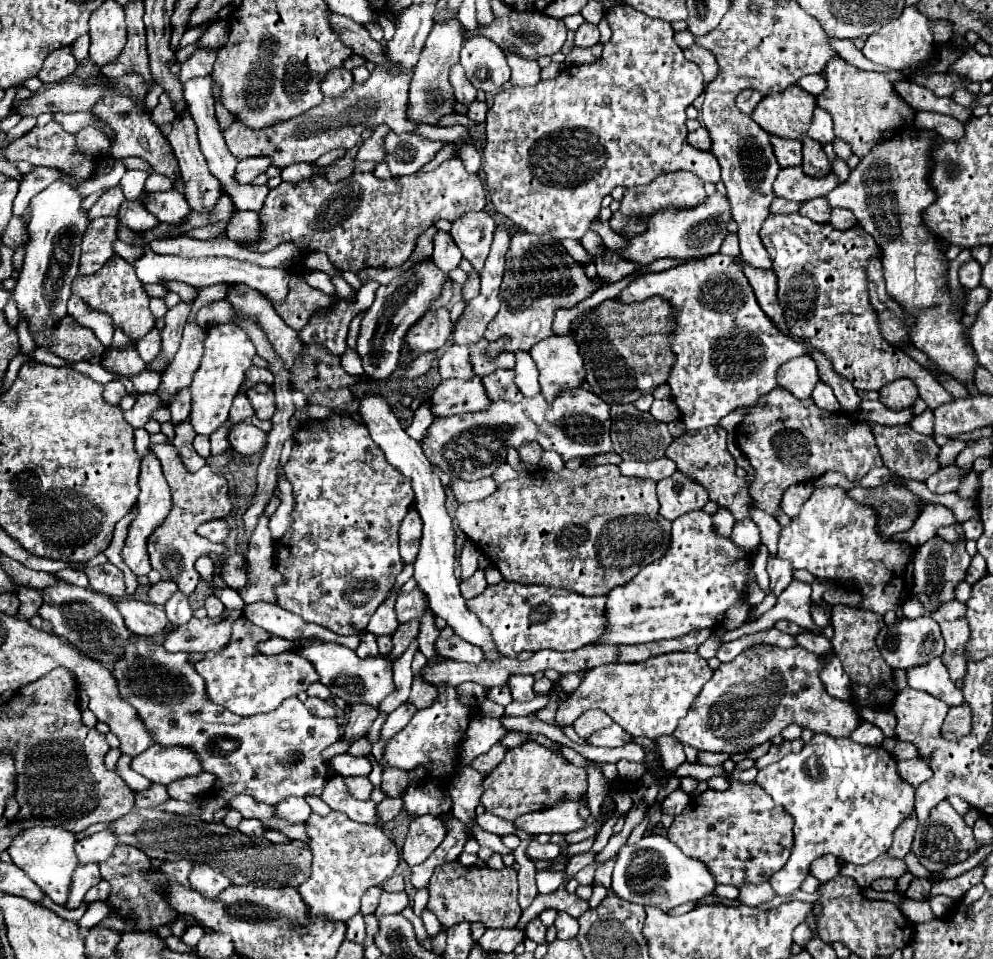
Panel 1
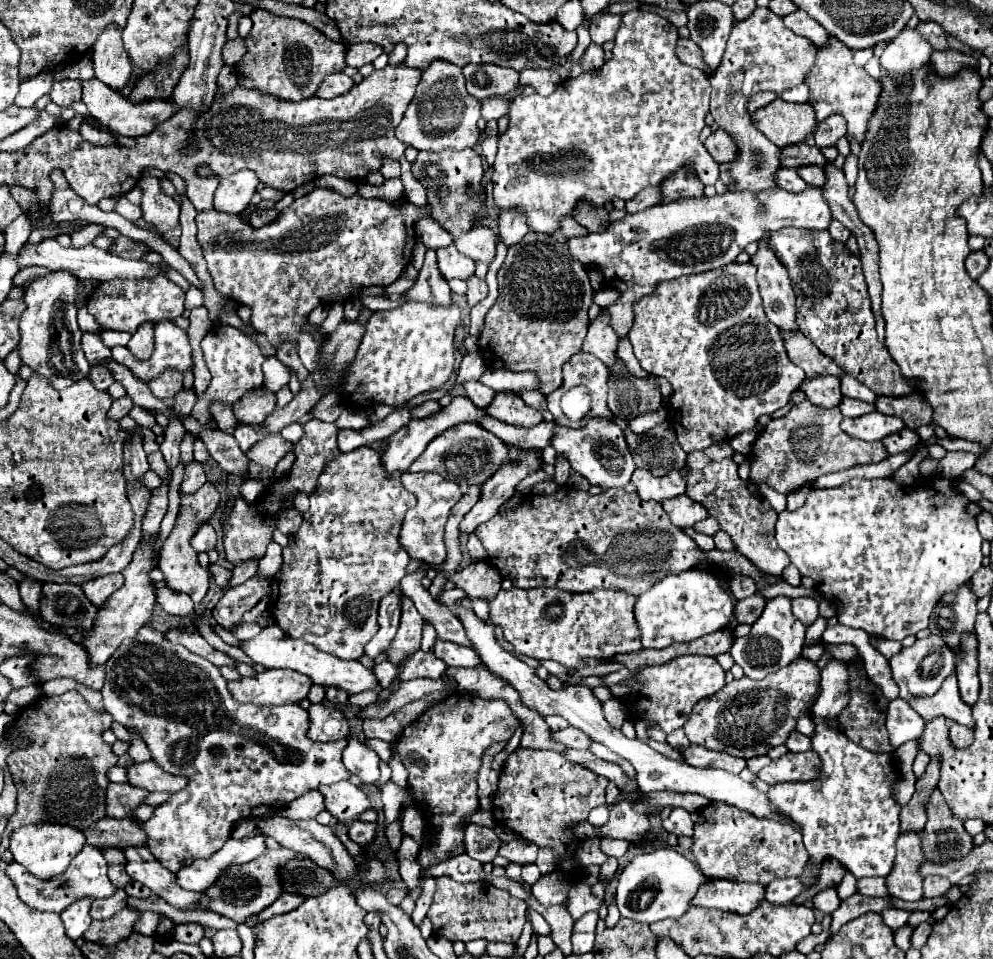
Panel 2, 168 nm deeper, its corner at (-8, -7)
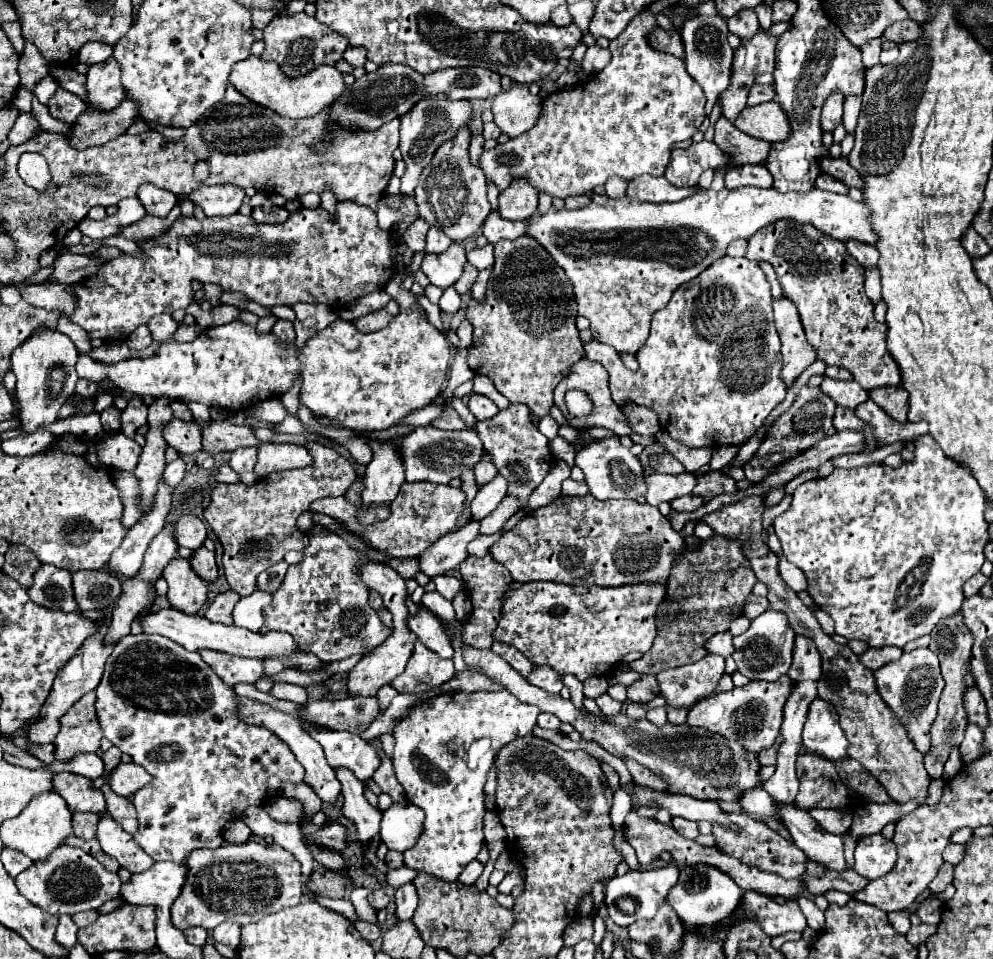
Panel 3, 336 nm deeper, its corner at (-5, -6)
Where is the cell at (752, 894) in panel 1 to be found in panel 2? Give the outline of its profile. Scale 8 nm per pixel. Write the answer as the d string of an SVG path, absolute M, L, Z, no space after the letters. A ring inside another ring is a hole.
M710 878L704 886L700 886L700 890L696 892L690 904L746 914L762 898L764 898L764 888L760 884L740 884L740 882Z

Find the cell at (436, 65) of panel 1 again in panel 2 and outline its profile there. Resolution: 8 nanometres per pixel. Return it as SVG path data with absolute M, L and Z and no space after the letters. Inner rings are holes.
M440 60L438 64L422 72L422 80L416 86L414 100L410 102L402 122L398 124L396 136L400 142L416 148L418 152L442 152L446 148L464 150L472 148L480 138L478 120L480 120L480 102L466 92L462 68Z

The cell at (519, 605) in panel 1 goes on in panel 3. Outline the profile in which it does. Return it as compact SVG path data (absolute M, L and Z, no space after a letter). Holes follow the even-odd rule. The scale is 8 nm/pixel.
M531 581L503 595L501 619L493 639L519 649L533 665L549 665L559 675L571 673L579 681L593 675L609 675L613 665L631 651L647 653L657 635L655 609L665 597L665 585L627 585L627 587L571 587L551 581Z

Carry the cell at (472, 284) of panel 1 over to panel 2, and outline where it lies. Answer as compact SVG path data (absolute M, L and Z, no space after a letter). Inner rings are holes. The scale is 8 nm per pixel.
M470 276L470 278L466 280L466 284L468 284L466 298L468 298L469 306L476 306L480 300L486 298L486 294L488 294L488 286L486 286L484 280L478 280L476 276Z

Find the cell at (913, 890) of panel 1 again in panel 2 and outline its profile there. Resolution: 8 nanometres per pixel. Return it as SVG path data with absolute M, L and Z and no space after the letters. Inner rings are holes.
M926 876L924 880L924 898L934 898L934 896L942 896L950 890L950 880L946 880L944 876Z

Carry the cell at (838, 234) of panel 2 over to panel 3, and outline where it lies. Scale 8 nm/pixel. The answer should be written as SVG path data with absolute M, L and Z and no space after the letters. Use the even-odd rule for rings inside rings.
M851 239L851 243L845 243L847 251L863 265L863 267L875 267L877 265L877 259L879 259L879 253L875 247L871 245L865 245L865 243L859 243L855 239Z

